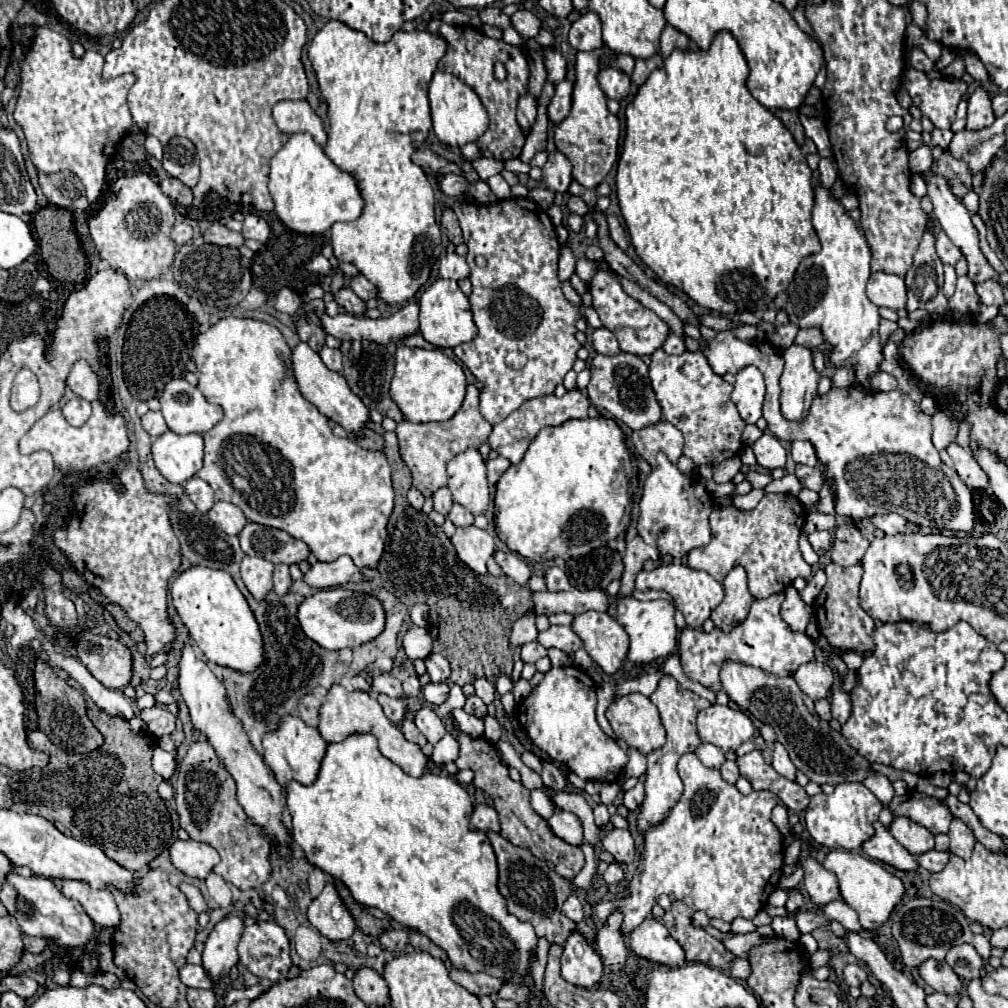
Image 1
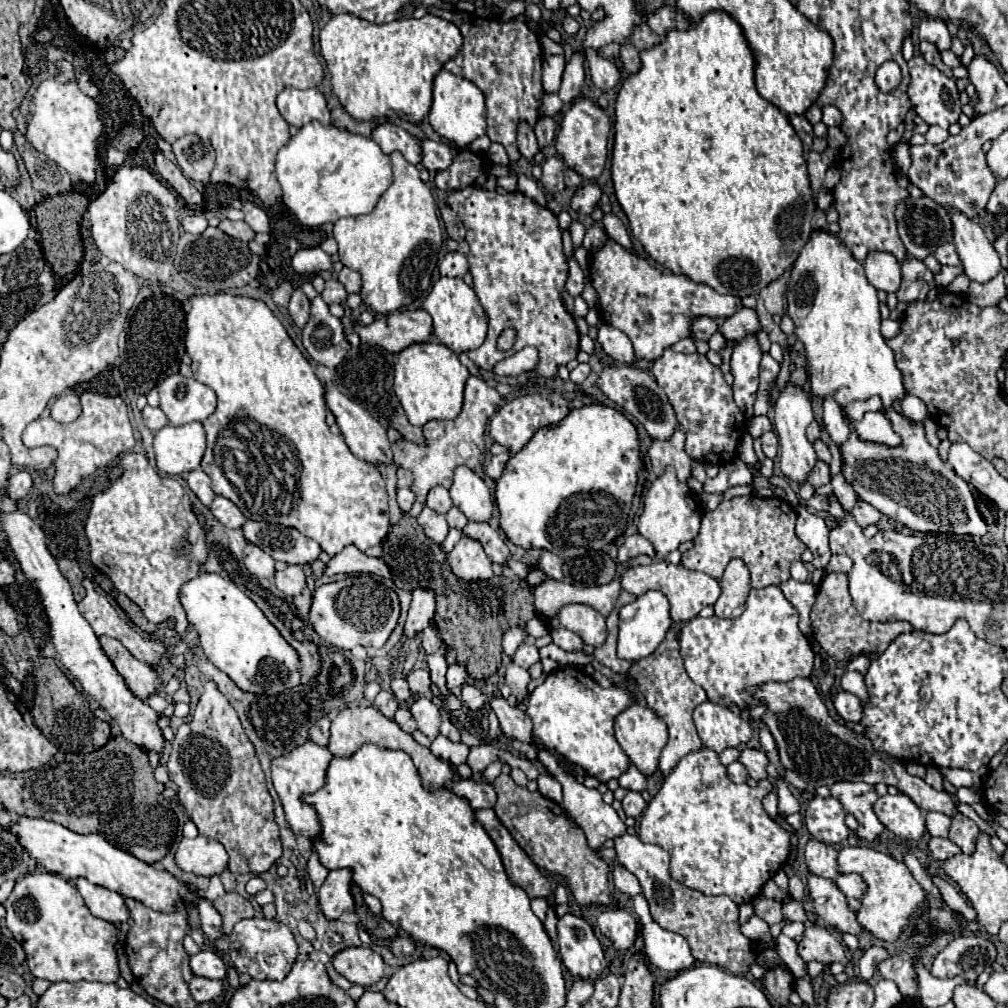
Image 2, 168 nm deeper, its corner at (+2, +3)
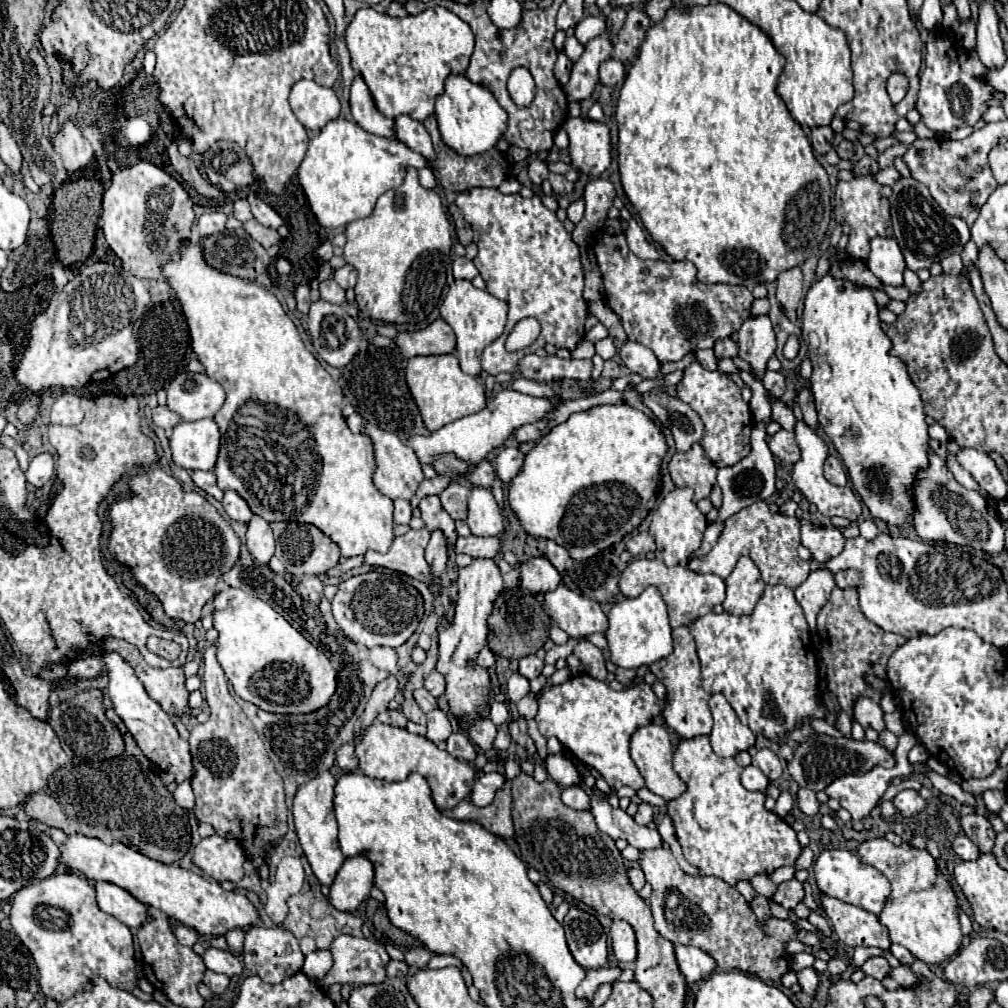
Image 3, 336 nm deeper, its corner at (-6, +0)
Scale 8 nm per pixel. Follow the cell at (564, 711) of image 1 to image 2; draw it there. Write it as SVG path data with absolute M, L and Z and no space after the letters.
M562 667L552 671L542 685L530 693L526 715L534 723L534 739L554 753L560 753L568 761L580 765L588 775L600 783L618 779L626 767L630 767L628 755L622 751L614 737L614 719L628 705L634 705L636 697L624 687L600 687L590 675L578 667Z

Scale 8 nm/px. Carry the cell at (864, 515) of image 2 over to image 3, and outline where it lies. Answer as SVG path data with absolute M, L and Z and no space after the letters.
M802 420L796 422L794 434L796 434L796 446L800 448L800 460L792 468L794 486L806 496L806 500L810 504L816 504L820 514L824 514L824 516L844 516L850 522L856 522L862 514L860 498L852 490L844 490L840 486L834 486L834 484L826 482L826 478L824 478L824 462L828 458L828 446L824 444L824 440Z

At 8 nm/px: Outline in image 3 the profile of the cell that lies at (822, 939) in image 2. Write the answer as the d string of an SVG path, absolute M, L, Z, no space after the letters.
M668 848L640 850L638 866L646 876L646 882L652 886L650 908L656 920L656 930L672 944L688 944L704 950L716 960L718 970L740 970L760 980L776 982L788 970L784 952L786 940L800 940L806 946L822 950L832 948L818 934L806 930L794 934L790 920L778 920L772 916L768 924L760 928L750 904L736 888L720 878L688 876Z

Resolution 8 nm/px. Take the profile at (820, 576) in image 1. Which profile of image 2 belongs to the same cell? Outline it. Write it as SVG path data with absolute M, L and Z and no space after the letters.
M796 507L796 535L798 539L812 551L814 567L826 567L830 561L830 547L828 547L828 525L816 513L810 513L806 507Z

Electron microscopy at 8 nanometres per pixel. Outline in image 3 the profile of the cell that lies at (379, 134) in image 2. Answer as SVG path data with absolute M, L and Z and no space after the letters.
M358 76L354 78L354 84L350 88L350 108L352 108L354 122L360 128L364 128L366 132L376 134L376 136L386 136L390 140L398 140L396 128L394 128L394 120L382 116L376 110L366 84Z

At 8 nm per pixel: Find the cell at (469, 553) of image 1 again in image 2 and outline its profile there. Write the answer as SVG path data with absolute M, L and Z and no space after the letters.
M462 537L458 545L448 555L452 573L460 581L482 581L490 579L492 573L492 561L486 557L482 545L470 537Z

